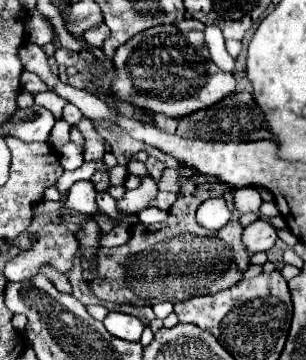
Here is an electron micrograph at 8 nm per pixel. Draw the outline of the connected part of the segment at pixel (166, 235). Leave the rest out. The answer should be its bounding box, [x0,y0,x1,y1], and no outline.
[90,167,250,305]

